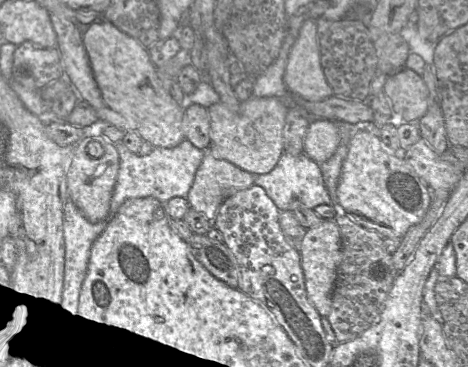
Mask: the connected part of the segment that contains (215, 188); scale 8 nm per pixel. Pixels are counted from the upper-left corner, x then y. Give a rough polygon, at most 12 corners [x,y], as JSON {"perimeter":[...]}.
{"perimeter":[[205,152],[186,200],[213,227],[253,174]]}

